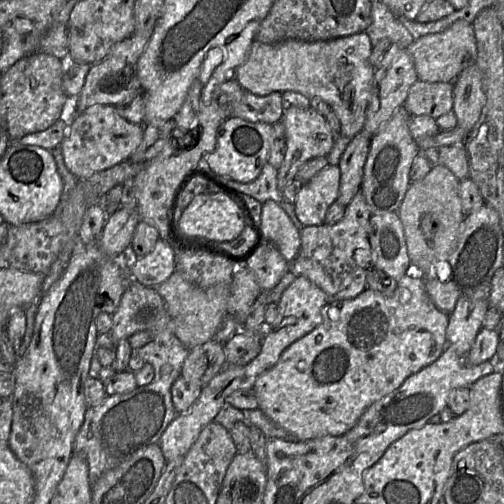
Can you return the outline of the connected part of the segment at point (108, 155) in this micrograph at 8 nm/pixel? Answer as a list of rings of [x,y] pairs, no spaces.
[[[95,105],[76,113],[68,123],[67,133],[59,148],[70,173],[77,179],[88,179],[97,172],[129,159],[141,144],[143,137],[144,126],[124,119],[116,107]]]

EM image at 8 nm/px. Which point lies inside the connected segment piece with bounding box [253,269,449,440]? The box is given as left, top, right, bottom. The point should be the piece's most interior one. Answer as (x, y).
(366, 347)

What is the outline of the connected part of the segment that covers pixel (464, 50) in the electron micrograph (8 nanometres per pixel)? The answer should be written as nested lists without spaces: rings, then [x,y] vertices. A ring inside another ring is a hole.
[[[455,21],[446,30],[415,39],[407,48],[413,58],[419,80],[426,82],[454,82],[459,73],[476,62],[477,44],[472,23]]]

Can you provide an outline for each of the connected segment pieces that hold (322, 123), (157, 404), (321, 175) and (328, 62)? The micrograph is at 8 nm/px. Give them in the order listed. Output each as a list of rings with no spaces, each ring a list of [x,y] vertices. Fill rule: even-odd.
[[[290,107],[284,110],[282,119],[286,132],[286,153],[278,169],[277,187],[283,192],[288,184],[296,177],[299,168],[308,160],[328,156],[333,148],[335,137],[326,121],[325,116],[318,113],[312,107],[298,108]]]
[[[172,338],[167,343],[152,341],[136,351],[145,363],[154,367],[154,380],[132,392],[107,396],[102,404],[89,407],[73,443],[74,454],[84,455],[87,460],[92,486],[107,470],[114,468],[126,457],[150,444],[159,443],[177,414],[172,402],[171,387],[181,376],[190,350],[178,338]]]
[[[328,164],[302,186],[293,204],[302,227],[324,224],[328,208],[338,199],[339,188],[338,164]]]
[[[364,31],[327,41],[289,39],[266,44],[254,40],[247,59],[236,69],[234,77],[245,91],[258,96],[294,91],[308,98],[321,98],[336,113],[341,125],[340,135],[352,140],[363,129],[366,120],[375,70],[369,61],[372,49],[370,38]]]

